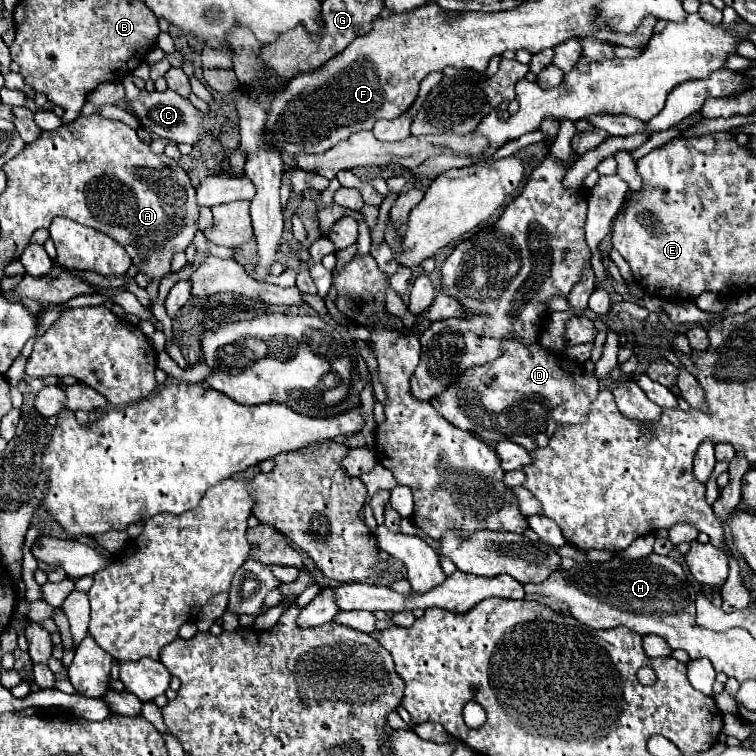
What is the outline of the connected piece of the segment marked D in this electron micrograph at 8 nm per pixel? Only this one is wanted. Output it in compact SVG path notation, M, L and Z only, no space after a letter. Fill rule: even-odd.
M518 341L506 343L506 353L490 365L474 367L466 377L436 397L432 407L458 429L470 431L484 441L514 441L528 451L546 447L560 425L584 423L590 403L598 395L598 381L586 375L580 365L552 355L538 343L524 347Z

